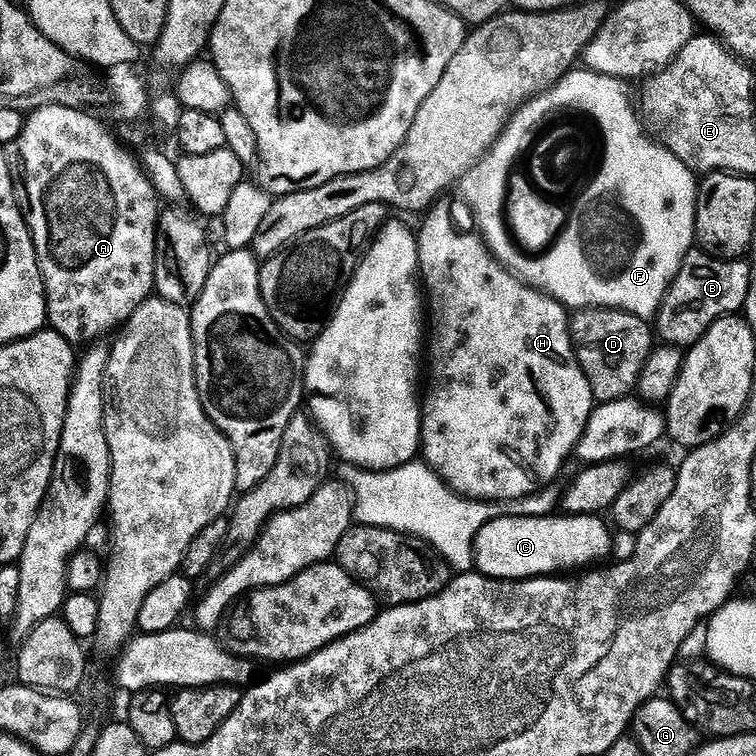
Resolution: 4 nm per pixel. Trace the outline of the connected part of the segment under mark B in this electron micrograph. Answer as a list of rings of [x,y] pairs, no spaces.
[[[703,250],[686,254],[674,282],[669,286],[658,313],[658,332],[669,344],[689,349],[697,344],[708,327],[723,316],[735,316],[747,305],[750,282],[754,272],[747,259],[718,260]]]

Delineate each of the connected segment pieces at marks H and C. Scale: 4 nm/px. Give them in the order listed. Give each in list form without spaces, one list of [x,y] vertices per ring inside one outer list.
[[[440,202],[435,205],[423,217],[424,225],[418,228],[418,243],[420,245],[420,266],[418,269],[419,279],[422,281],[423,287],[426,289],[426,316],[432,319],[432,337],[427,337],[426,340],[426,360],[428,356],[428,389],[423,389],[422,392],[422,415],[420,417],[420,443],[422,445],[422,460],[427,464],[445,484],[454,492],[460,493],[461,496],[470,499],[478,500],[481,502],[507,502],[509,500],[522,500],[527,496],[533,496],[535,492],[540,491],[542,488],[548,487],[557,479],[556,475],[564,468],[564,463],[569,459],[573,459],[578,442],[582,438],[582,434],[586,430],[586,422],[592,417],[592,410],[594,407],[594,401],[592,398],[592,391],[590,390],[590,382],[584,377],[584,371],[582,366],[578,362],[576,357],[576,349],[572,347],[572,330],[570,327],[570,312],[565,305],[557,302],[553,296],[548,296],[546,293],[540,291],[538,288],[532,287],[531,284],[524,283],[520,277],[509,272],[499,260],[496,259],[493,253],[489,252],[488,245],[484,243],[483,239],[475,231],[472,232],[459,232],[456,229],[456,224],[452,221],[452,208],[445,202]]]
[[[507,514],[497,515],[496,519],[491,520],[490,523],[488,523],[486,526],[482,526],[482,530],[480,531],[480,533],[478,533],[478,535],[476,535],[476,547],[474,549],[474,568],[475,568],[475,571],[479,572],[481,576],[491,576],[493,580],[535,580],[537,578],[552,578],[552,577],[555,577],[557,574],[568,574],[568,573],[571,573],[571,572],[568,572],[571,570],[571,568],[584,568],[585,567],[584,569],[587,569],[589,566],[592,566],[592,565],[587,566],[587,564],[592,564],[595,562],[595,560],[604,560],[612,552],[612,532],[613,532],[613,529],[611,527],[609,527],[609,525],[607,523],[605,523],[606,525],[604,525],[603,522],[600,520],[603,520],[603,519],[601,519],[601,517],[599,515],[595,515],[595,516],[570,516],[567,514],[553,514],[551,516],[509,516]]]

